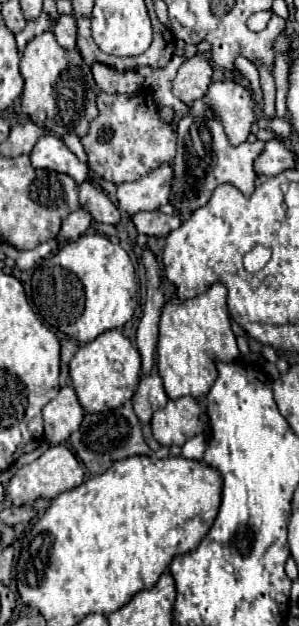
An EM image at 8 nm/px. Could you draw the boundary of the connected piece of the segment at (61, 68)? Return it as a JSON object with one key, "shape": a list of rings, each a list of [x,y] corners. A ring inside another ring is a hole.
{"shape":[[[45,31],[33,37],[21,53],[21,75],[25,79],[21,111],[29,115],[33,123],[41,123],[45,129],[63,135],[67,131],[75,135],[85,135],[91,119],[97,117],[95,95],[97,85],[91,75],[91,67],[81,59],[77,49],[65,51],[53,31]]]}

